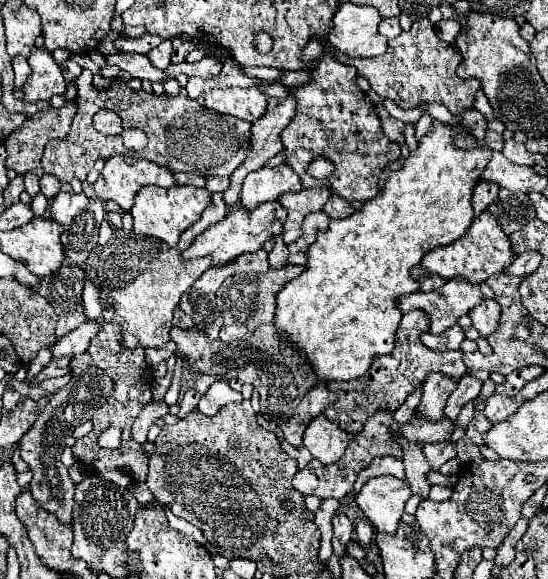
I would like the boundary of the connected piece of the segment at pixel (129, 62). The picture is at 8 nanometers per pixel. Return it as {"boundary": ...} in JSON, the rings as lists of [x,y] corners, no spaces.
{"boundary":[[[115,53],[107,57],[109,65],[119,65],[123,71],[129,71],[133,77],[137,79],[149,79],[149,81],[157,81],[163,83],[165,79],[171,79],[169,73],[157,69],[151,65],[147,55],[131,55],[131,53]]]}

